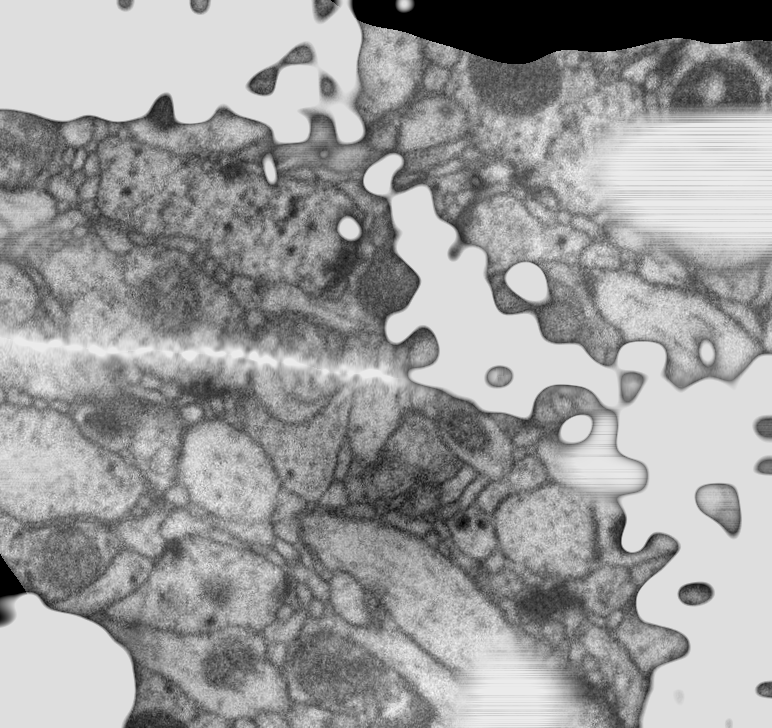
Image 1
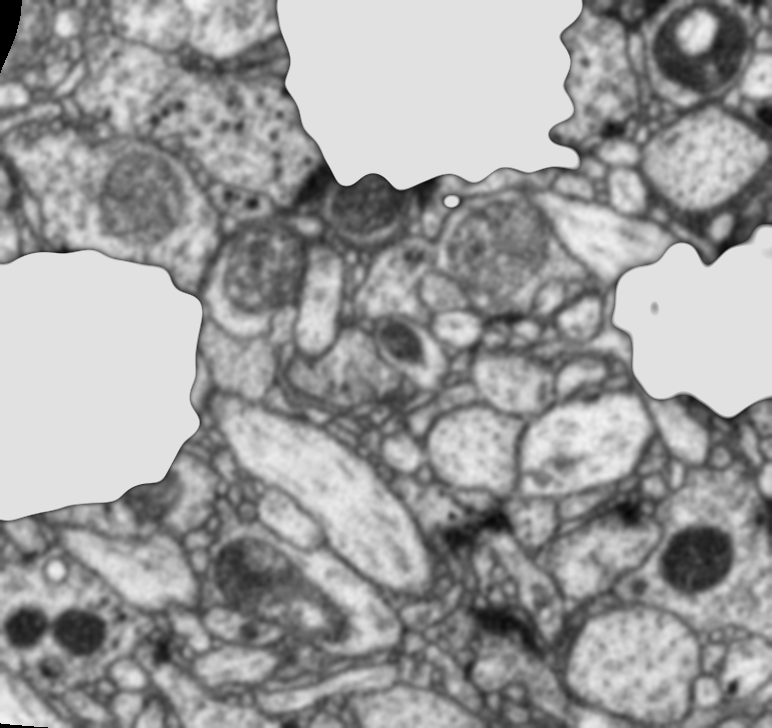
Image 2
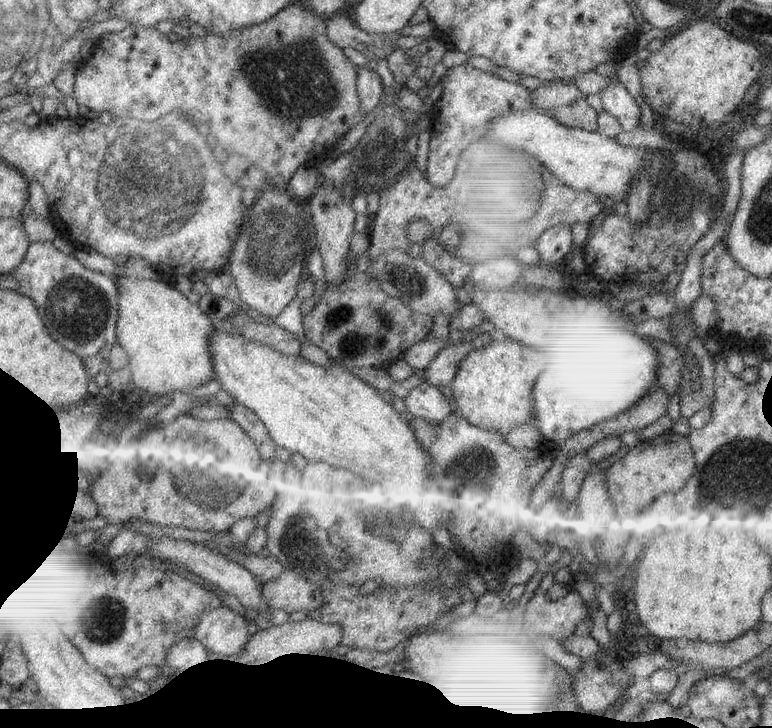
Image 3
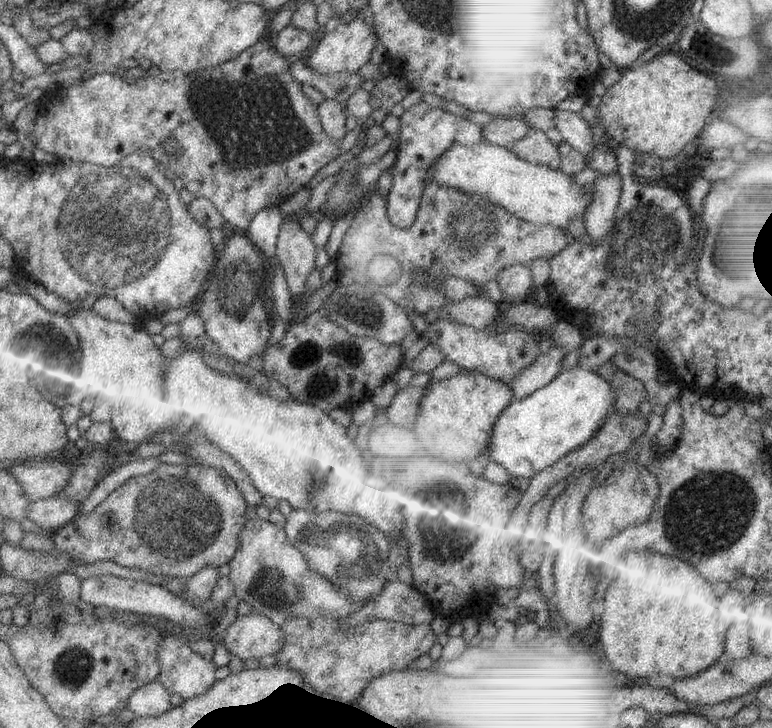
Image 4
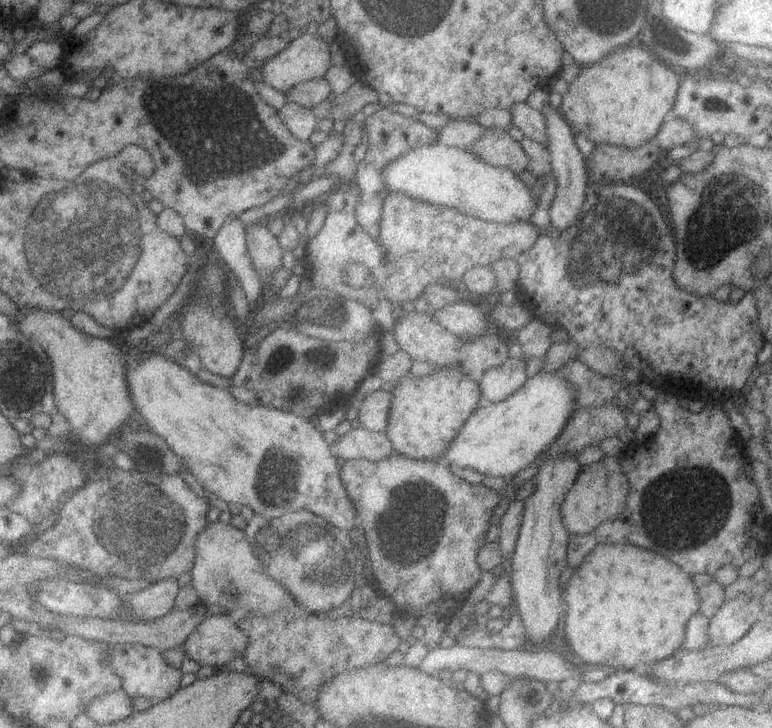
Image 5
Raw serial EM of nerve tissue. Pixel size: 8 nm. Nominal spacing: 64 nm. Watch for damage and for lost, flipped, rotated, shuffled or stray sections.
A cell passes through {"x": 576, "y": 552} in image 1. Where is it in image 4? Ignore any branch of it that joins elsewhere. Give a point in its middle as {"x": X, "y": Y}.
{"x": 455, "y": 418}

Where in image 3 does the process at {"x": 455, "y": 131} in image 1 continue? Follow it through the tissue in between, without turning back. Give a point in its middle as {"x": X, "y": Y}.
{"x": 386, "y": 9}

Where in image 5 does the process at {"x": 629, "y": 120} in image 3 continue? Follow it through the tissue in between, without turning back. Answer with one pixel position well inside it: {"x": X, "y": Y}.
{"x": 531, "y": 123}

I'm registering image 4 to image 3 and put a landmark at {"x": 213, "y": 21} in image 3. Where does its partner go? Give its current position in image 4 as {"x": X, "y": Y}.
{"x": 175, "y": 63}

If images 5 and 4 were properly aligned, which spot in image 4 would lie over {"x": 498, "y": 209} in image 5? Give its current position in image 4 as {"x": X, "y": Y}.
{"x": 530, "y": 208}

